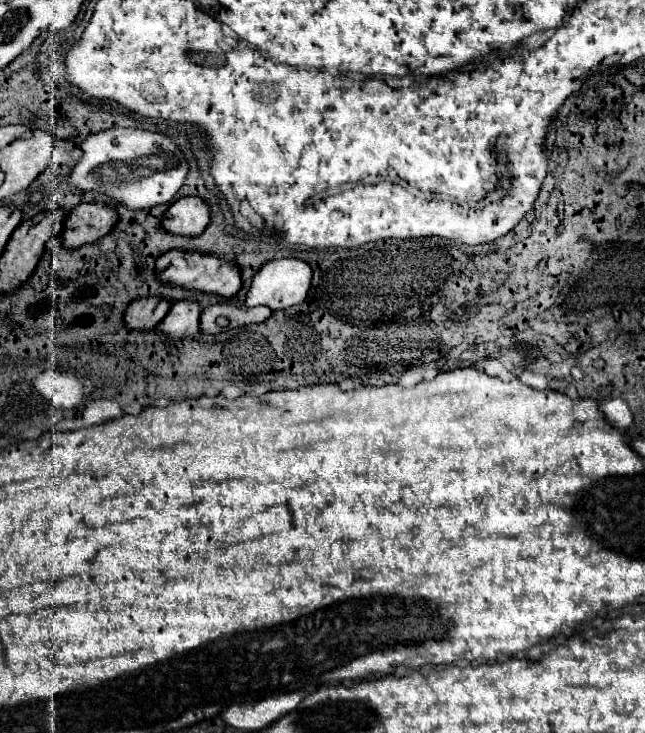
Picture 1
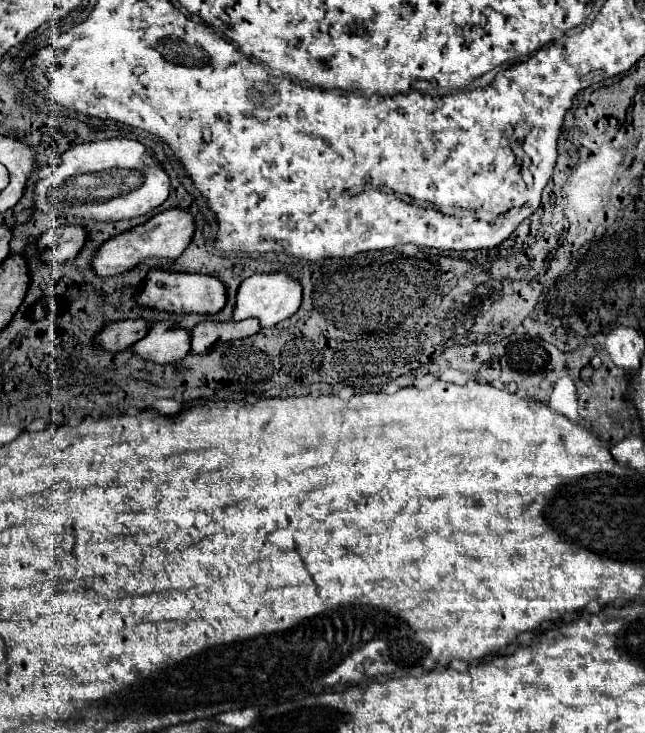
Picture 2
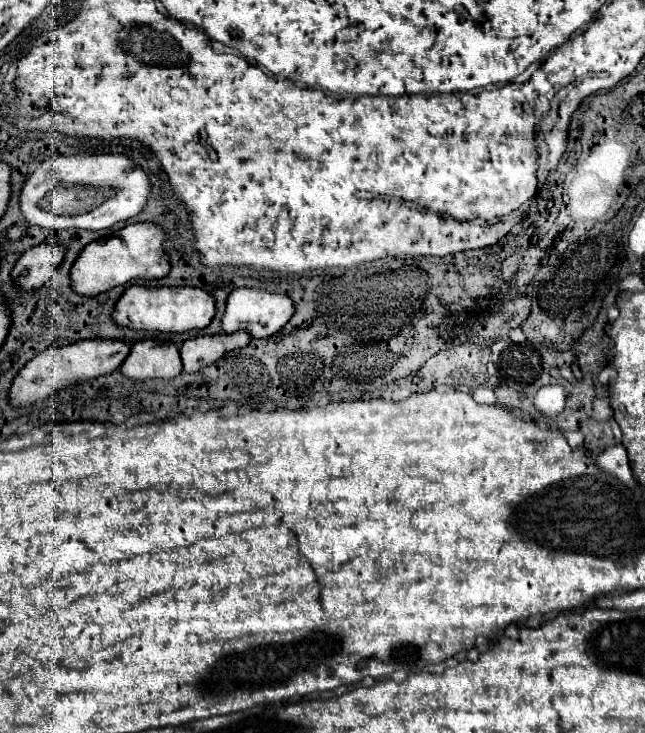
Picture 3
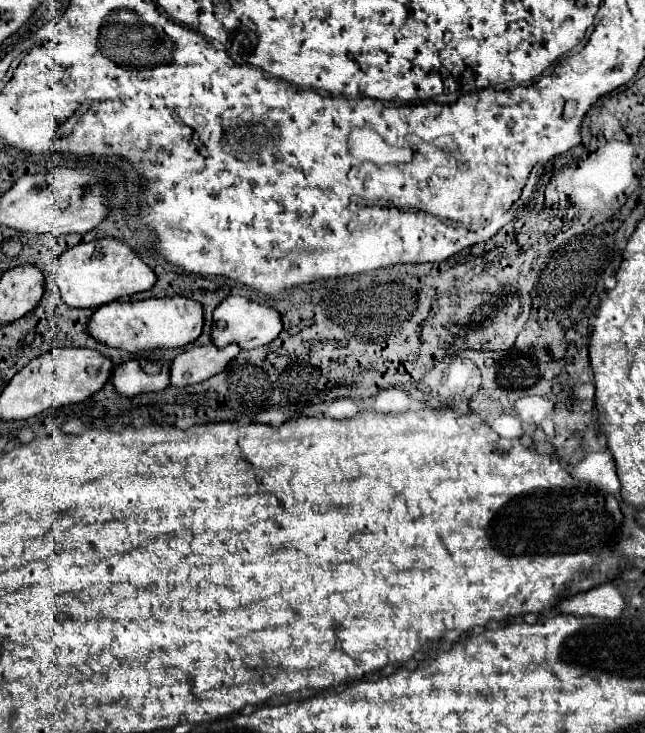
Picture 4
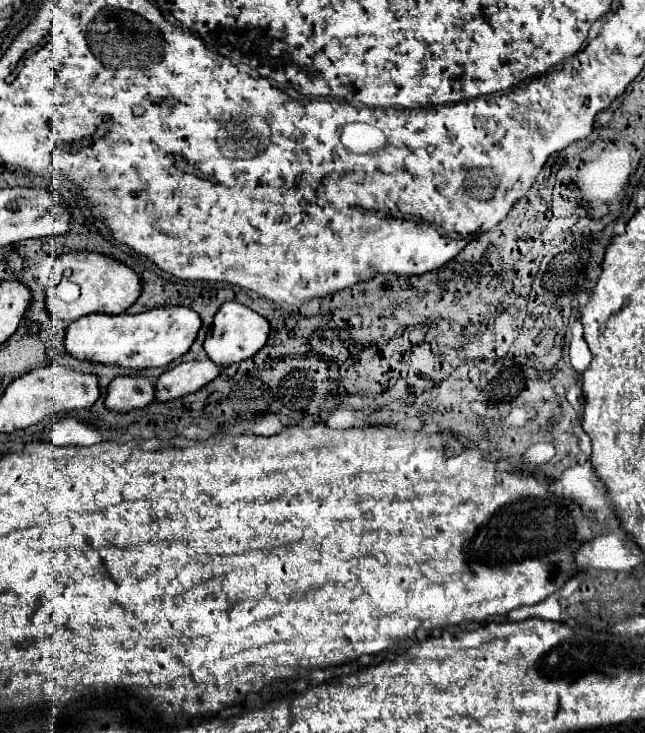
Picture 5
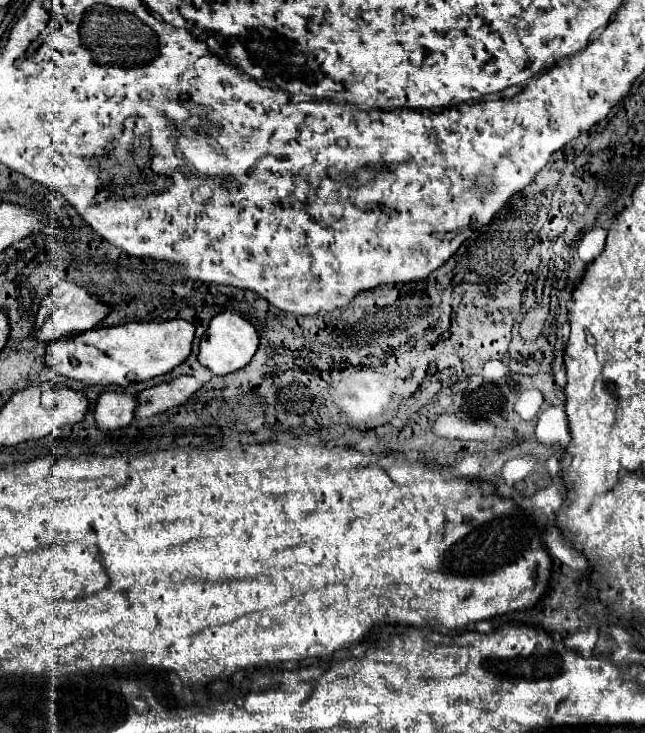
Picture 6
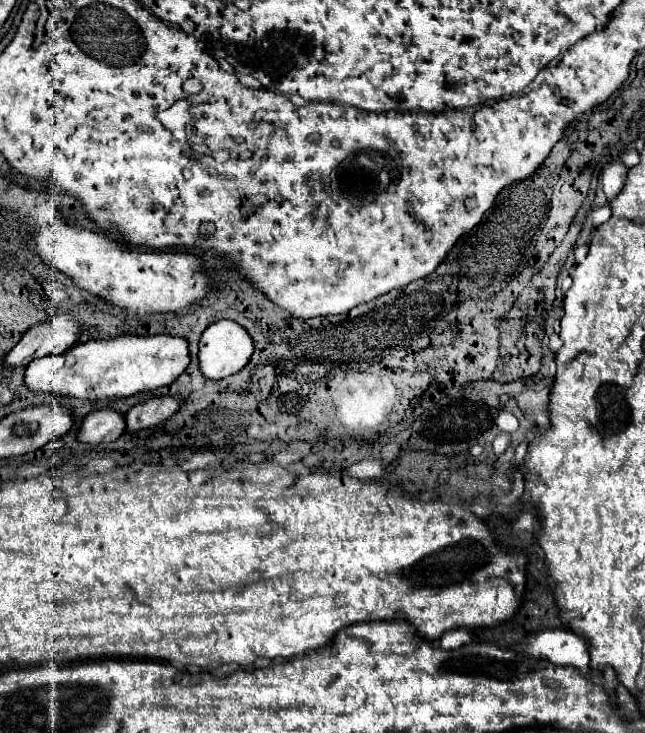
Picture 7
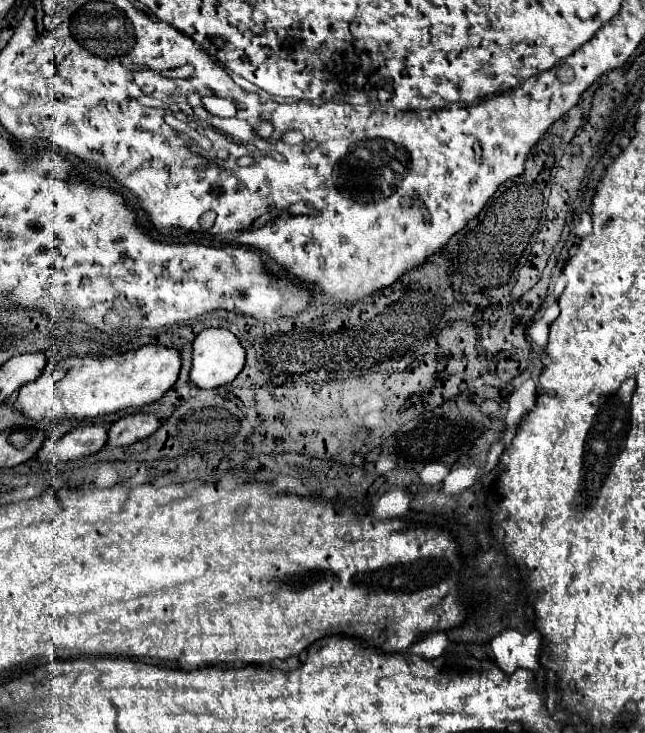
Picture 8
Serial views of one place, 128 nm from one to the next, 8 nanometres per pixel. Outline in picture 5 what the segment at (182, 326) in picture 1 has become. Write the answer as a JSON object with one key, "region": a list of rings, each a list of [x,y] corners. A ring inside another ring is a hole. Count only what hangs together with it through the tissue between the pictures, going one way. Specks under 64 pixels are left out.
{"region":[[[118,376],[110,382],[104,406],[110,412],[130,412],[148,406],[154,400],[154,382],[142,376]]]}

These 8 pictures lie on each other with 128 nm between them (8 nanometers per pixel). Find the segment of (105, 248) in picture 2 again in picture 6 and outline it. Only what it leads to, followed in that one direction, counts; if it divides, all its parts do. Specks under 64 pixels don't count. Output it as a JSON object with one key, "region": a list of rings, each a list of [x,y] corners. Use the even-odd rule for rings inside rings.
{"region":[[[62,280],[48,298],[42,300],[38,314],[36,314],[36,322],[34,322],[34,330],[32,330],[32,338],[36,342],[58,342],[64,338],[74,338],[86,330],[92,330],[100,324],[100,320],[110,312],[110,306],[102,304],[96,296],[90,296],[84,288]]]}

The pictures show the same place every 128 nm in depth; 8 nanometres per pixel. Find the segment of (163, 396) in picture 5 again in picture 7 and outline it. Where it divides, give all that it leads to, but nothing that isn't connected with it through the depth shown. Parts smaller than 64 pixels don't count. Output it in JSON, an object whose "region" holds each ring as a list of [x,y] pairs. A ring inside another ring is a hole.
{"region":[[[170,396],[152,398],[144,404],[138,404],[124,414],[126,432],[138,432],[138,430],[152,428],[152,426],[168,420],[178,408],[180,408],[178,400],[170,398]]]}

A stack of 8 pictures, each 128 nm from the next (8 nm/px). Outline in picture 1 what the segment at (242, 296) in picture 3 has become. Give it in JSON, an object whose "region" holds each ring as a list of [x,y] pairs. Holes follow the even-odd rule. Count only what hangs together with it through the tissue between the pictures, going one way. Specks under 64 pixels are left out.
{"region":[[[280,258],[280,260],[272,260],[268,264],[264,264],[252,278],[252,284],[246,292],[246,300],[244,306],[252,308],[252,306],[268,306],[272,312],[276,310],[284,310],[296,304],[302,304],[308,288],[310,288],[310,276],[312,270],[308,268],[308,264],[304,264],[302,260],[296,258]]]}

